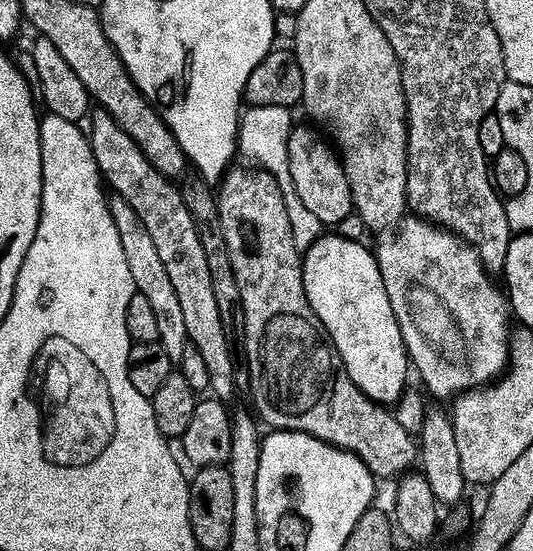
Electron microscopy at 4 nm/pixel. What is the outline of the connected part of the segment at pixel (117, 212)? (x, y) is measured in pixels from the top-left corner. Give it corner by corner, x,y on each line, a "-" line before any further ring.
116,196
110,199
110,210
123,243
124,256
127,258
127,264
130,265
134,289
136,293
146,296
150,301
155,320
158,321
159,344
174,364
179,364
190,344
187,336
187,324
184,323
183,308
180,307
179,296
176,295
175,288
172,287
167,268
164,267
163,260
160,259
159,252
156,251
155,243
152,242
147,228
143,226
135,210
125,200

